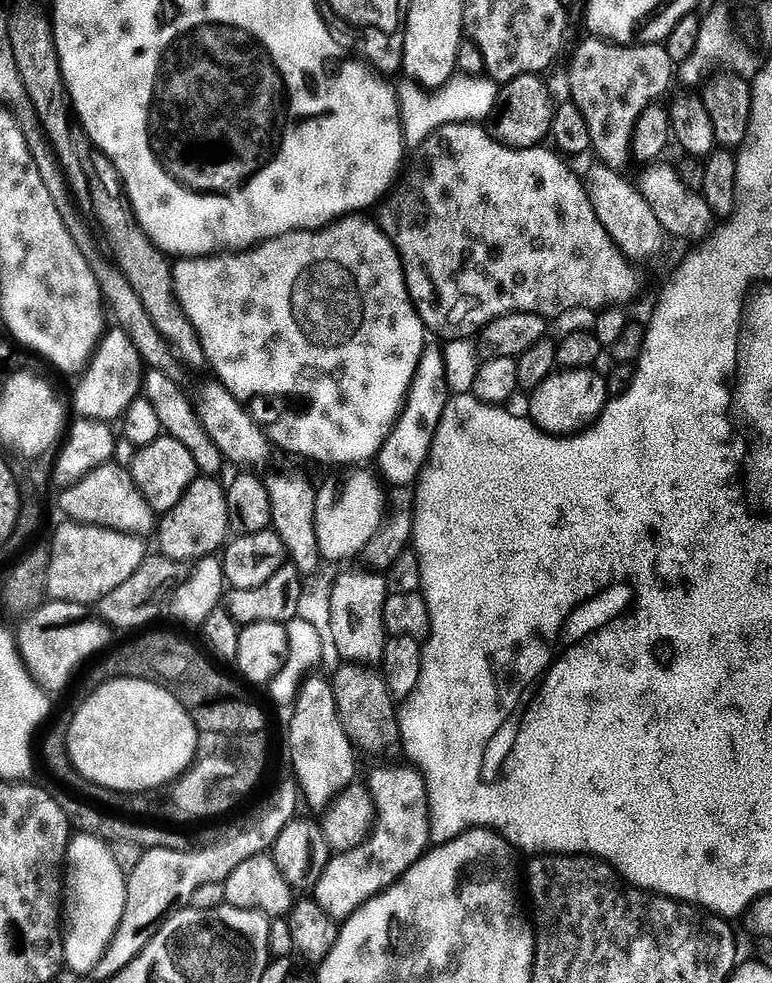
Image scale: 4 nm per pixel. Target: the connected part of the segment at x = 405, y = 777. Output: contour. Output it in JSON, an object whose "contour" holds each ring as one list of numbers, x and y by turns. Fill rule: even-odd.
{"contour":[[412,766,407,767,376,768,369,774,366,787,375,808,375,821,371,827,371,835,356,849,333,855,329,859,322,878,318,878,314,889,315,902,337,922,351,921,352,915,362,905,377,899,389,886,400,881,429,851,432,844,432,819,428,808,426,782,419,770]]}

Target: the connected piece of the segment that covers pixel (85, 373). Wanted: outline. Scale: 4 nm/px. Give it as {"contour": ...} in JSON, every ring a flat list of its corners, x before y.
{"contour":[[117,326,105,331,87,367,79,373,80,381,72,392,75,415,85,420,119,421,141,395,145,373,146,365,127,333]]}

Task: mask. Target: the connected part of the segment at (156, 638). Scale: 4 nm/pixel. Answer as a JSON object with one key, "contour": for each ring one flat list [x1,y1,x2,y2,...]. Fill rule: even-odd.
{"contour":[[152,631,137,635,140,636,137,640,122,645,117,652,109,651,103,657,105,660,101,662,100,668,104,671,105,681,154,682,174,694,174,698,178,698,178,702,189,710,205,708,207,704,216,704,220,700,234,700,241,695,239,686,226,673,219,672,186,637,176,632]]}

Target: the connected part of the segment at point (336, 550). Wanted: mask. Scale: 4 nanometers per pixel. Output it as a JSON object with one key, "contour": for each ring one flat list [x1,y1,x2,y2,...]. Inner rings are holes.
{"contour":[[356,476,344,489,328,484,316,494,316,533,321,557,328,562,359,557,386,519,384,492,368,476]]}

